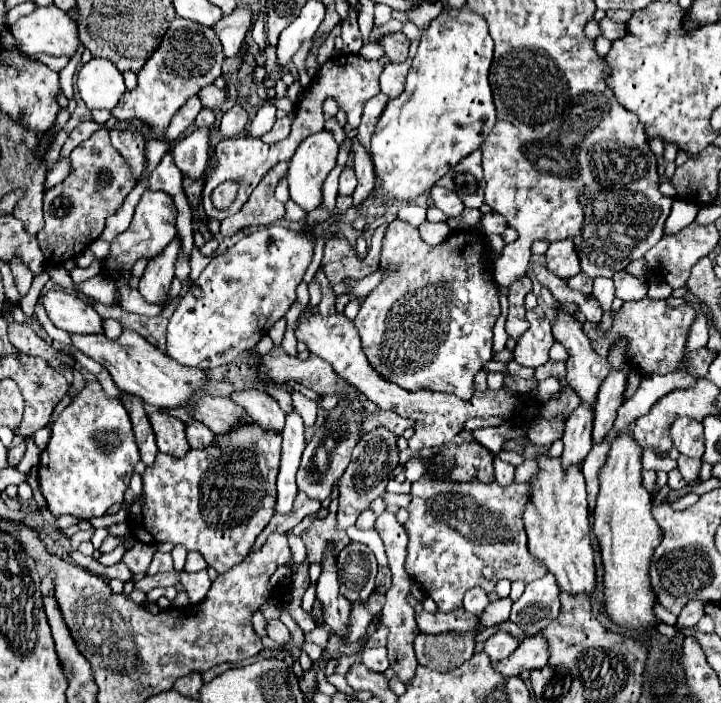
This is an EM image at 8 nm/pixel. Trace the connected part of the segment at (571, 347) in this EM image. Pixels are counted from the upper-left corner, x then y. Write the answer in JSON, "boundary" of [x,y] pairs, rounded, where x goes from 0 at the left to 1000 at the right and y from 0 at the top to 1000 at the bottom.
{"boundary":[[[774,438],[774,455],[768,458],[766,472],[768,472],[768,481],[771,481],[774,486],[779,486],[782,495],[788,498],[788,512],[785,512],[785,543],[788,543],[788,549],[804,563],[807,572],[818,575],[818,580],[824,583],[832,546],[835,546],[835,541],[840,538],[840,529],[843,529],[843,515],[840,515],[840,509],[835,509],[835,506],[829,506],[829,504],[824,501],[818,484],[816,484],[813,475],[807,472],[804,458],[802,458],[799,452],[791,452],[788,447],[779,447],[777,438]]]}

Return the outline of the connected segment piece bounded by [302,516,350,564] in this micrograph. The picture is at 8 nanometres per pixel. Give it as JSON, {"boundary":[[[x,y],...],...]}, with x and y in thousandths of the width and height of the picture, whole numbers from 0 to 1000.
{"boundary":[[[452,734],[449,740],[438,740],[422,760],[419,768],[427,782],[427,797],[441,799],[447,797],[447,785],[452,780],[452,771],[463,771],[466,785],[472,785],[485,768],[480,757],[466,754],[466,734]]]}

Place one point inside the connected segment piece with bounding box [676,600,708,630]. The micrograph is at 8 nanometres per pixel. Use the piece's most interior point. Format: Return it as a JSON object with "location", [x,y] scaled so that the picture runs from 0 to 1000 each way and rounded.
{"location":[963,868]}

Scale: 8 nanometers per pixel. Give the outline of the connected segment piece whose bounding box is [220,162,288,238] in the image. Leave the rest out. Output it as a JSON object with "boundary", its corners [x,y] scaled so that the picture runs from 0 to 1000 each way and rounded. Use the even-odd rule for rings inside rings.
{"boundary":[[[386,230],[380,239],[374,239],[366,248],[361,262],[355,265],[350,279],[344,282],[341,293],[336,293],[336,302],[330,302],[308,316],[305,333],[311,339],[322,339],[333,327],[341,327],[341,324],[372,321],[372,319],[394,310],[397,296],[391,287],[386,287],[380,282],[380,267],[383,267],[386,256],[397,248],[397,242],[399,242],[399,230]]]}

